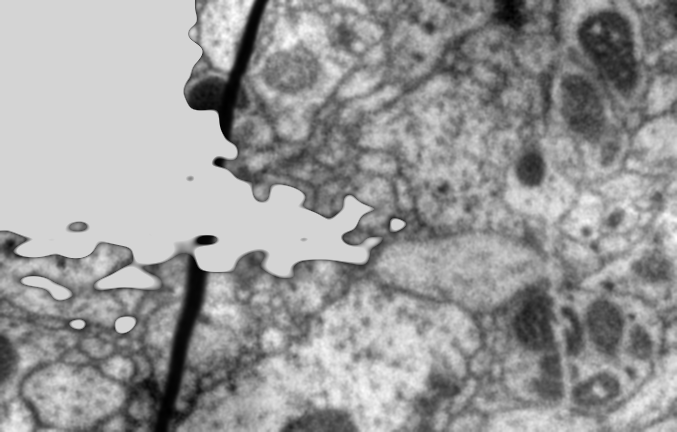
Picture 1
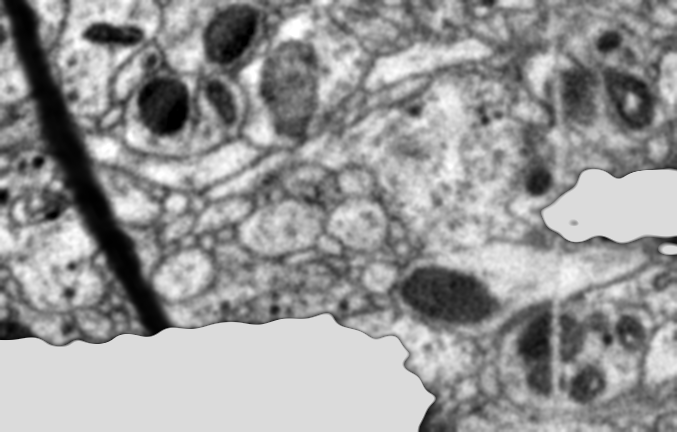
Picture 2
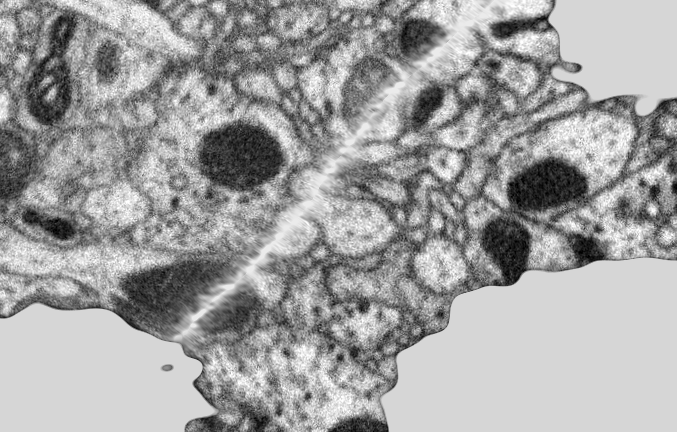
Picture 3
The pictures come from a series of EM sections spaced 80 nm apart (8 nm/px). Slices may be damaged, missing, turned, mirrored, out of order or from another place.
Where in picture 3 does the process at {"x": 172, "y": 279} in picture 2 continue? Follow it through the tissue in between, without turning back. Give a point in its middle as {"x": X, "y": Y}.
{"x": 441, "y": 267}

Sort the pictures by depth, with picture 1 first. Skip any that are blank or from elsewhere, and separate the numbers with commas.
1, 2, 3

